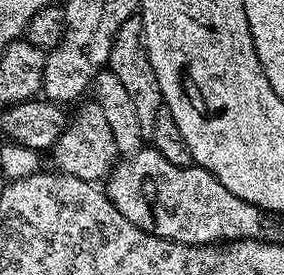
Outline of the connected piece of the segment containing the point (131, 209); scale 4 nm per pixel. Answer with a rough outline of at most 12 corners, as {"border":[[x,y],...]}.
{"border":[[152,146],[103,184],[137,228],[180,244],[266,235],[266,213]]}

